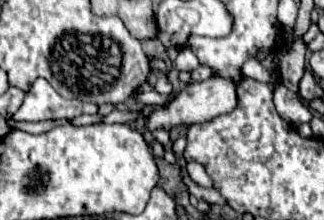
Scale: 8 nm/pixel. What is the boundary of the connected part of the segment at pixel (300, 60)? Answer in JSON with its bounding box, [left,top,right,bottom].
[276,39,306,93]

